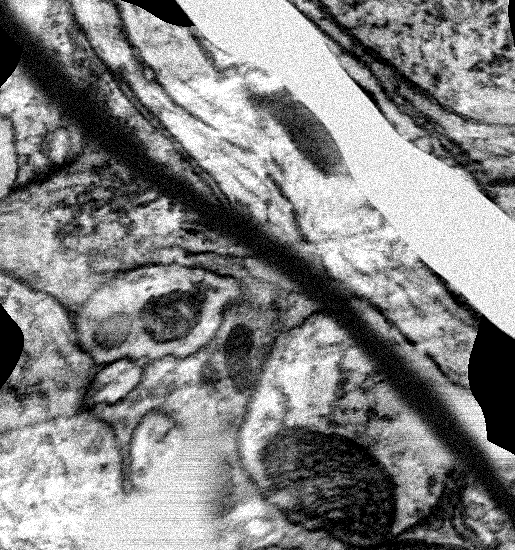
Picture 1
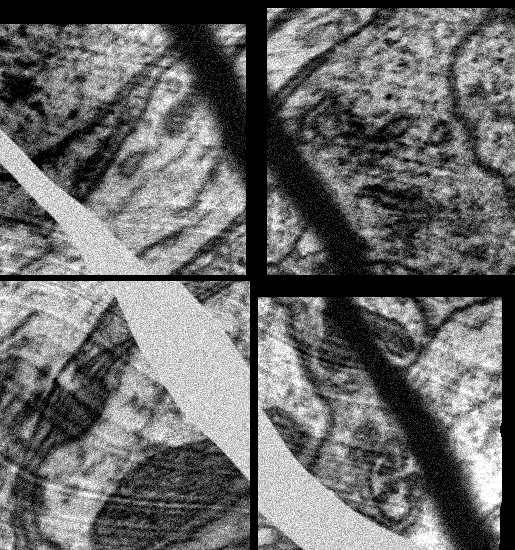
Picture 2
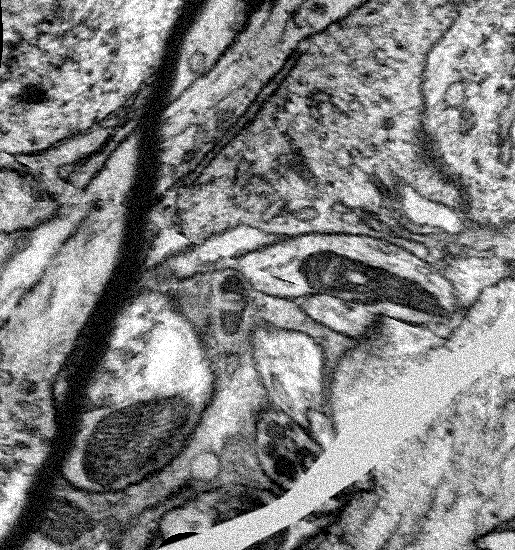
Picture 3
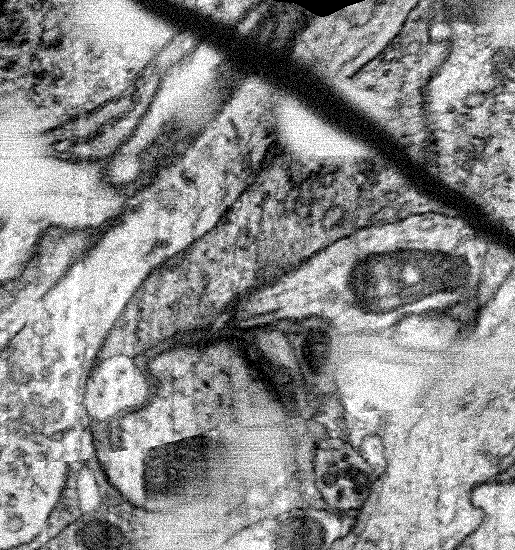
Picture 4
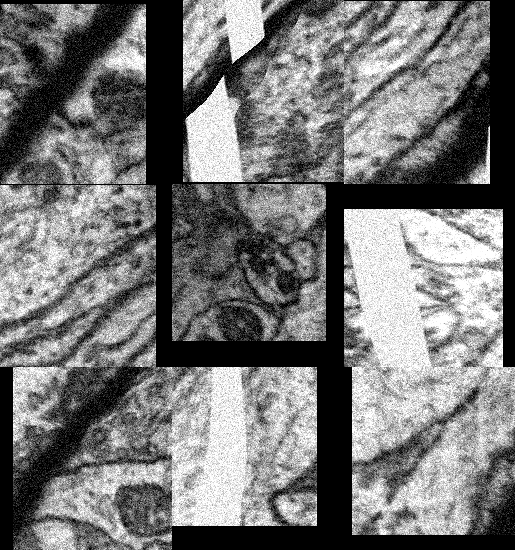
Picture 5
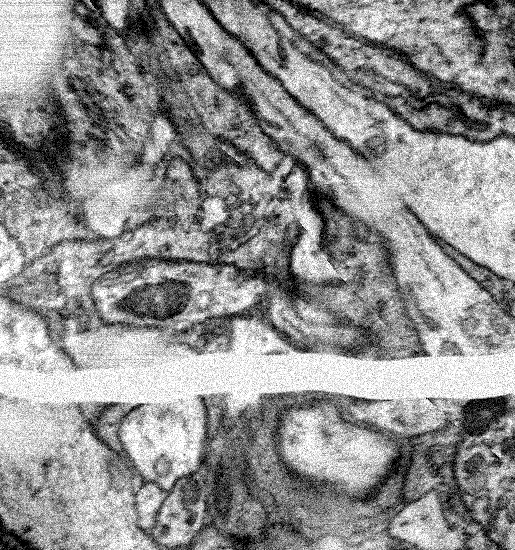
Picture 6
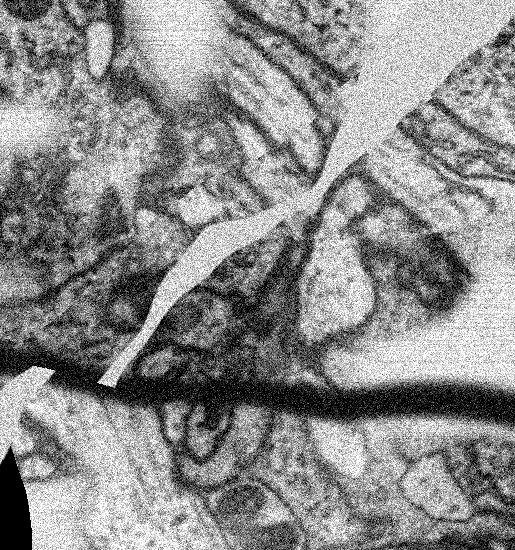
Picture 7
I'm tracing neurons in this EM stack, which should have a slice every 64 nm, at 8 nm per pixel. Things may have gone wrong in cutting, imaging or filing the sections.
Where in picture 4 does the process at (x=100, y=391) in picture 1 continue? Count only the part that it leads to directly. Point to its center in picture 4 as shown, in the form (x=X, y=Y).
(x=433, y=332)

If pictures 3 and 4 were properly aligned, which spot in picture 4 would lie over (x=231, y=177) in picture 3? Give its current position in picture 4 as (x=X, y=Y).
(x=289, y=179)

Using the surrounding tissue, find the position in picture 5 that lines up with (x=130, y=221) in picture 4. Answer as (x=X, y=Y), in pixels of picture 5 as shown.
(x=466, y=411)

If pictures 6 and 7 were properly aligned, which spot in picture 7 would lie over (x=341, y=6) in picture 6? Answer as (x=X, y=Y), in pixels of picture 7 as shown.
(x=313, y=31)

